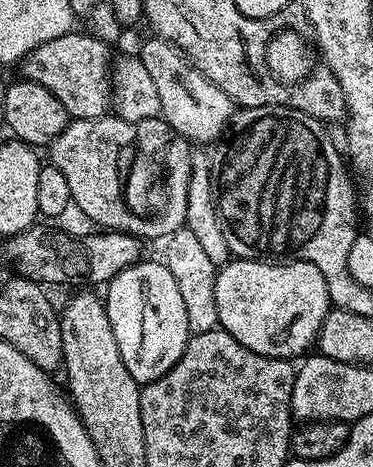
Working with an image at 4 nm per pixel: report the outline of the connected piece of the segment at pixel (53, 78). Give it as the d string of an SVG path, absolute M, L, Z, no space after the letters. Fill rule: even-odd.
M73 30L39 44L28 52L22 60L23 75L29 80L38 82L54 94L54 98L64 96L62 104L66 106L69 117L77 120L94 120L105 115L100 104L106 108L110 104L110 78L108 71L110 60L106 58L105 41L96 40L83 31Z

